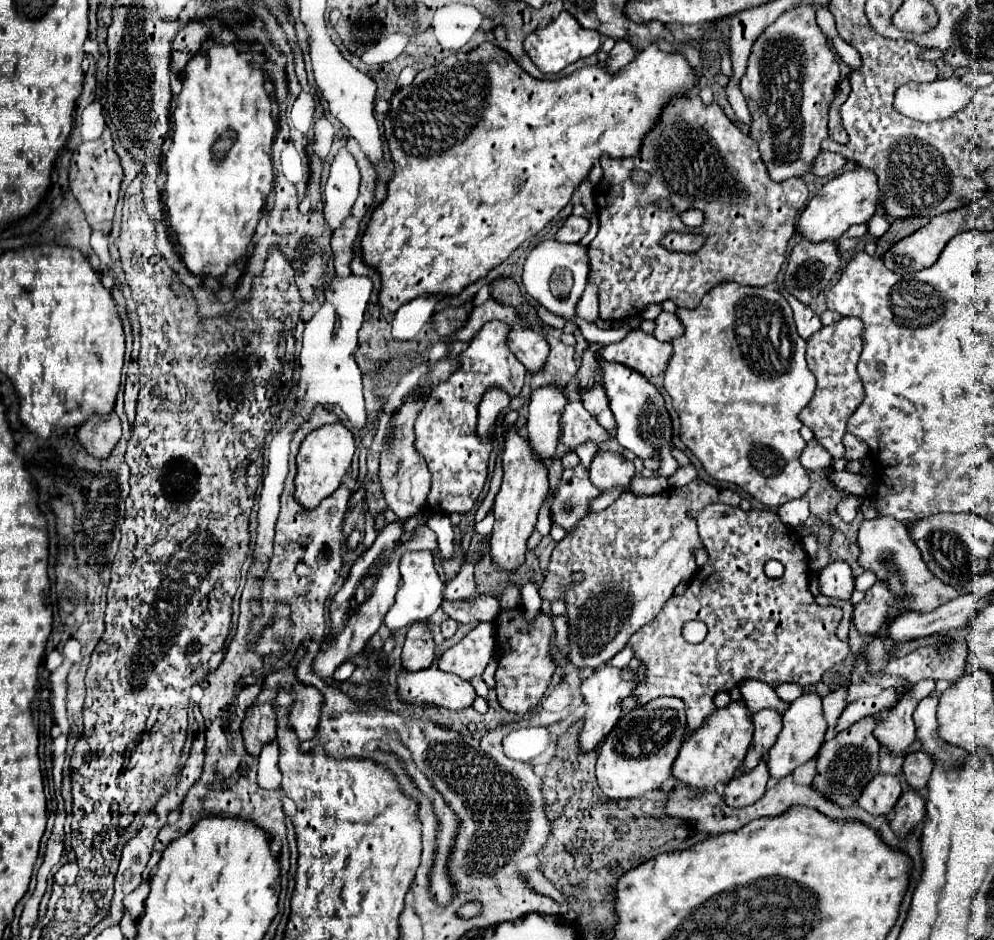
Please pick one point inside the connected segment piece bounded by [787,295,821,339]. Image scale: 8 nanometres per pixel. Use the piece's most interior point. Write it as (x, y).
(807, 322)

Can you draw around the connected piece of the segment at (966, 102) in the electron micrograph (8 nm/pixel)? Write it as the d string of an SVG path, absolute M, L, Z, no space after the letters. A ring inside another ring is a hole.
M957 77L949 79L937 79L931 83L905 83L903 87L897 89L895 93L895 109L915 121L937 121L937 119L947 119L955 113L959 113L963 107L971 105L971 99L975 95L975 89L967 83L963 83Z

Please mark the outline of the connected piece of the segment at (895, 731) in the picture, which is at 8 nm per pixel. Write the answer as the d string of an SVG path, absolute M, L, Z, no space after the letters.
M923 679L913 685L913 695L903 695L897 705L883 715L883 719L873 729L873 735L891 751L905 751L915 741L915 725L913 725L913 709L917 703L927 697L935 689L933 679Z

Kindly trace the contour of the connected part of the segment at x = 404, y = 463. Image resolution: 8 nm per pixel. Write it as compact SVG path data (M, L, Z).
M425 399L417 401L407 401L389 421L385 429L385 439L383 439L383 451L381 451L381 485L385 493L387 507L397 515L397 517L411 517L415 513L421 513L425 507L425 499L431 487L431 473L423 461L423 457L415 451L415 433L413 433L413 423L419 411L423 409Z

